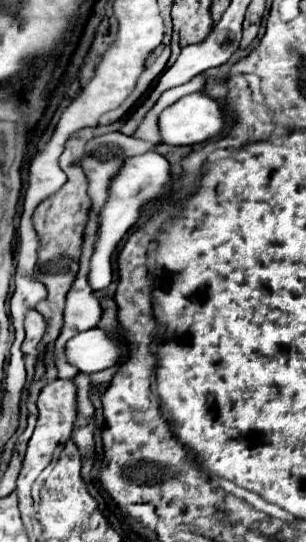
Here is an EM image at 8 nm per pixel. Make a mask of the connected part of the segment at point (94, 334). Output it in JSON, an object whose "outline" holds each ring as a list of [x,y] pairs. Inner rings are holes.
{"outline":[[[95,327],[71,337],[71,341],[67,341],[65,353],[67,361],[81,373],[97,373],[117,363],[119,343],[103,329]]]}

